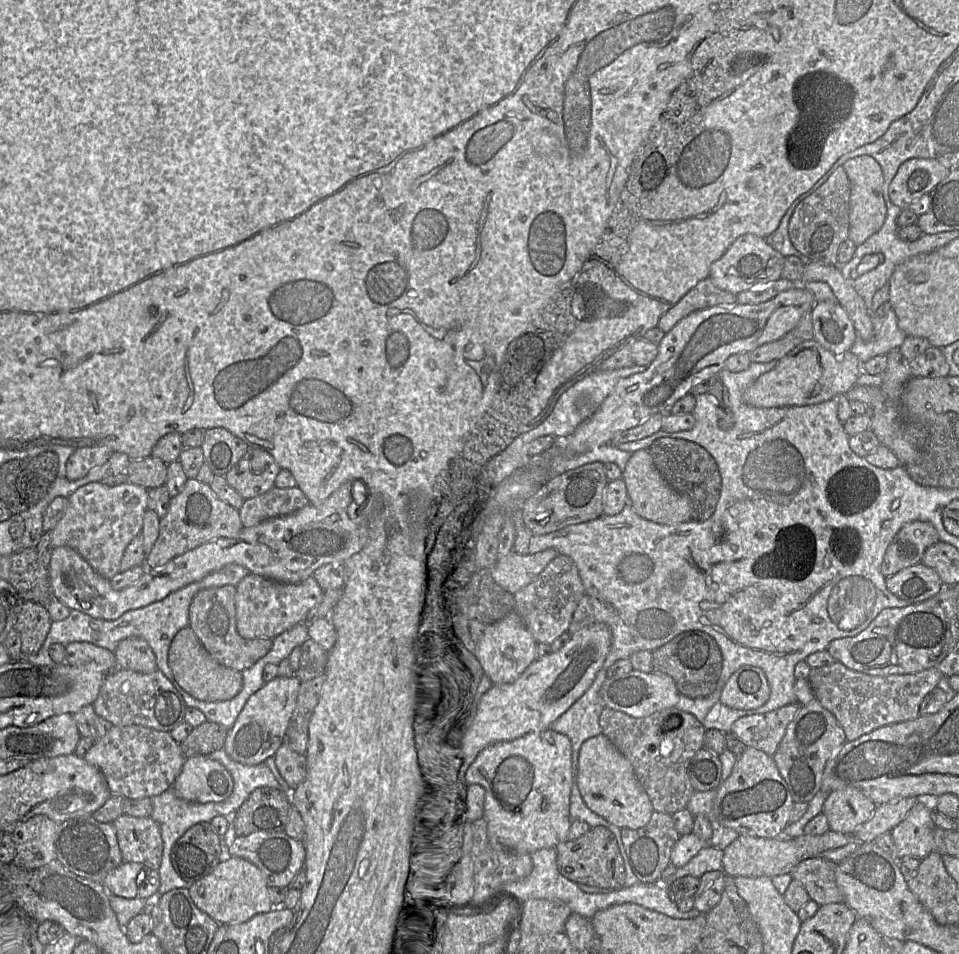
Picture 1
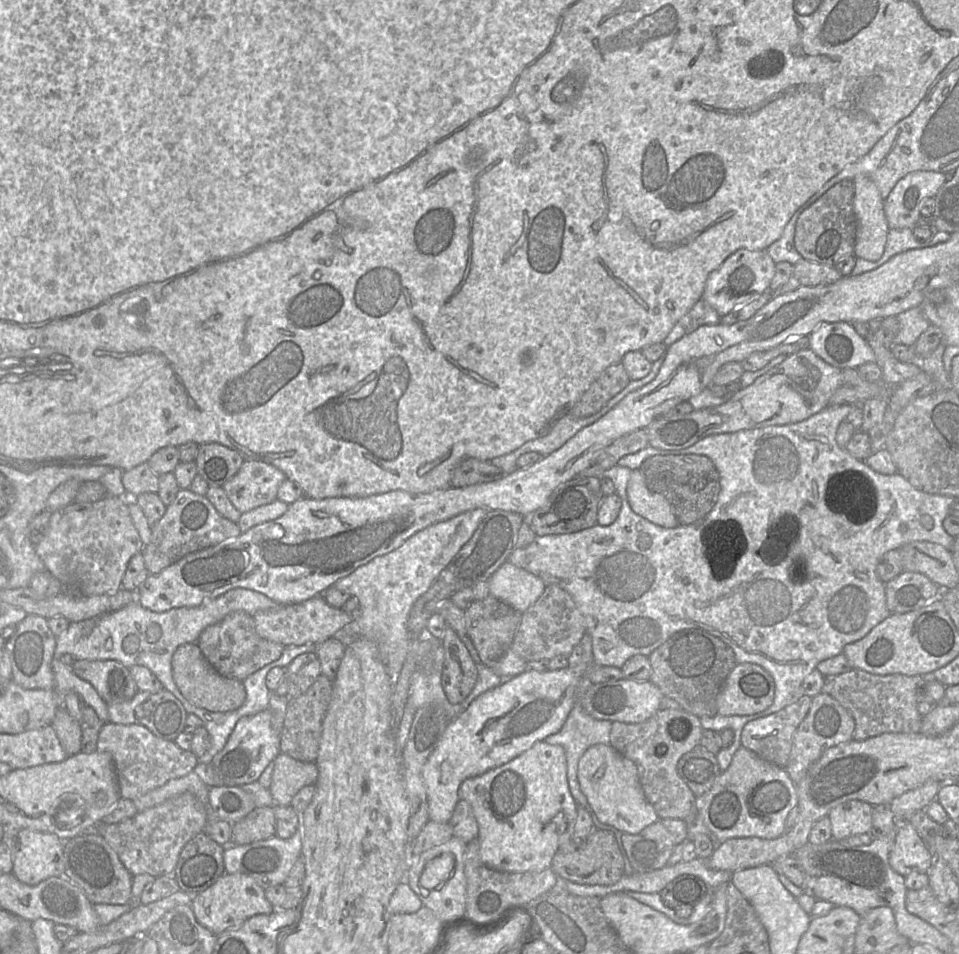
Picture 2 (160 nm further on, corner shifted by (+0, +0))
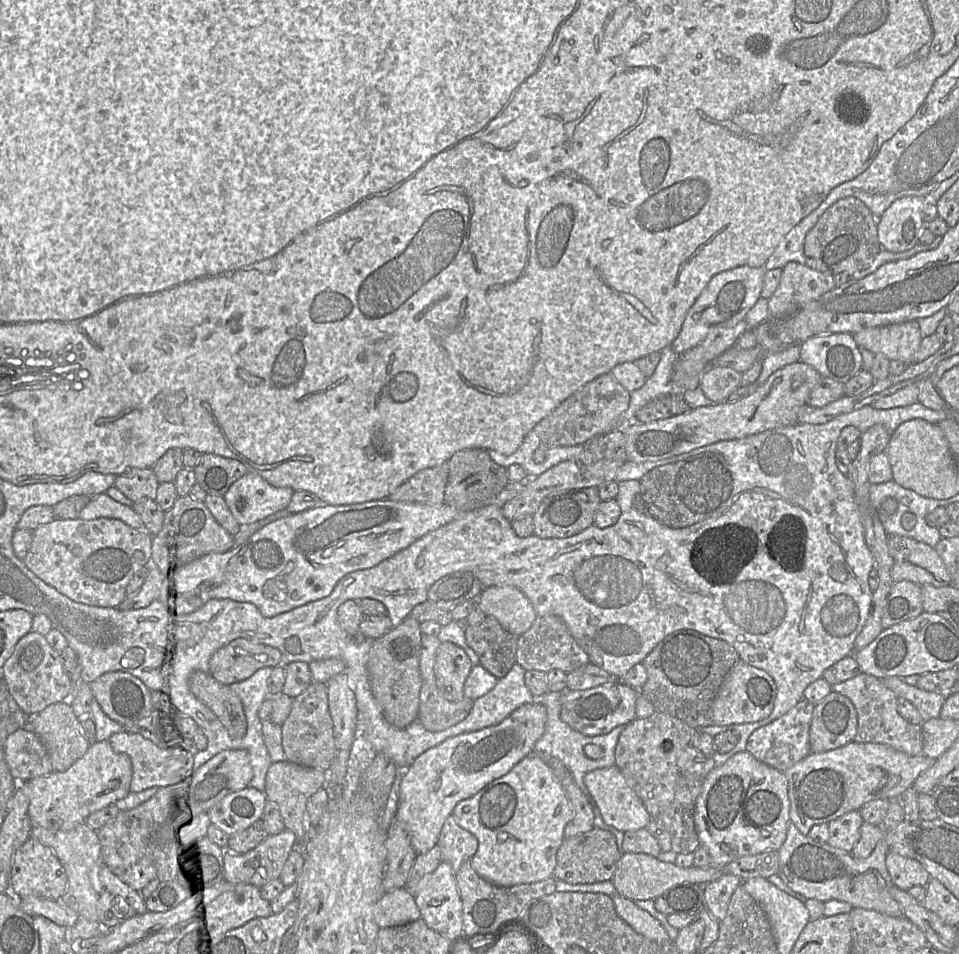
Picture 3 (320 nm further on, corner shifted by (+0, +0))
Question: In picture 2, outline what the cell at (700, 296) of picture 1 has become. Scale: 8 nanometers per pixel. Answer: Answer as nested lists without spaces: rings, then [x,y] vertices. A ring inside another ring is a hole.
[[[700,298],[691,310],[680,318],[663,343],[668,347],[703,325],[719,324],[721,316],[704,299]]]

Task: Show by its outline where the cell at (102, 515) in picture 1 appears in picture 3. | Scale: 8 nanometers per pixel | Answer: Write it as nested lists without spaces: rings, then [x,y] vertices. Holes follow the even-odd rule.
[[[58,519],[33,530],[30,548],[22,560],[38,578],[74,602],[106,608],[117,608],[126,598],[125,587],[139,570],[144,570],[151,552],[151,535],[135,530],[117,519]]]

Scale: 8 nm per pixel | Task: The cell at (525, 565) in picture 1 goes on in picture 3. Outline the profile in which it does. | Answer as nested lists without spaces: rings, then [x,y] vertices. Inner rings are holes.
[[[515,586],[484,588],[477,601],[486,616],[494,617],[518,637],[530,629],[537,617],[530,600]]]

